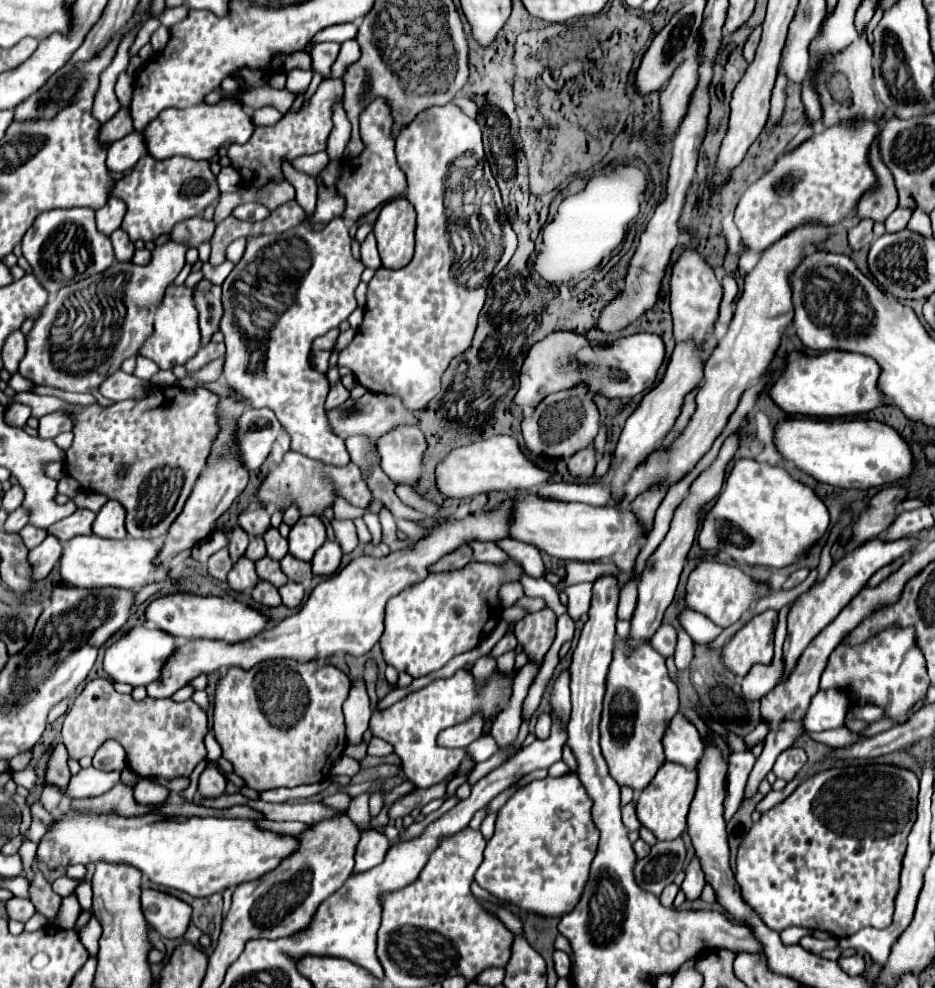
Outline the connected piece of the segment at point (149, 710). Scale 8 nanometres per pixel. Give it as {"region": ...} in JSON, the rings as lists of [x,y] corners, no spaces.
{"region":[[[96,678],[84,686],[68,710],[62,728],[62,742],[68,750],[68,758],[80,760],[84,756],[92,758],[104,740],[114,738],[124,746],[126,764],[136,774],[142,778],[172,778],[190,776],[198,762],[206,758],[206,734],[206,712],[192,700],[172,702],[170,698],[153,699],[147,696],[147,700],[136,702],[130,694],[116,692],[110,678]]]}

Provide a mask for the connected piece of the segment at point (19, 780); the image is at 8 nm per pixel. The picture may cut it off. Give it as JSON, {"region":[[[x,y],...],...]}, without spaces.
{"region":[[[24,769],[23,771],[14,772],[12,780],[17,784],[25,787],[27,790],[36,785],[37,775],[34,769]]]}

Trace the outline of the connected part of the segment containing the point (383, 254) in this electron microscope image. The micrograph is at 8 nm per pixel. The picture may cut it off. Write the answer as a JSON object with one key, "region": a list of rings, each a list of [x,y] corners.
{"region":[[[394,198],[382,206],[374,224],[378,252],[386,268],[402,268],[414,254],[416,210],[406,198]]]}

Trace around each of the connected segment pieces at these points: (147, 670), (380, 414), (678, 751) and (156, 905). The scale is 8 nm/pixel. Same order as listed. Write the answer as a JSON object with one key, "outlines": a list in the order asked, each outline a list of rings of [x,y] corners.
{"outlines":[[[[134,626],[126,636],[122,636],[118,642],[106,648],[104,670],[116,682],[126,682],[132,686],[148,686],[150,682],[156,682],[162,678],[162,670],[166,662],[176,654],[176,650],[178,646],[168,632],[162,632],[158,628]]],[[[368,392],[360,400],[350,398],[342,410],[330,410],[328,418],[340,438],[348,438],[350,434],[370,434],[370,438],[378,438],[398,424],[416,424],[416,418],[402,406],[400,398],[376,392]]],[[[676,714],[662,738],[664,754],[668,762],[676,762],[694,770],[706,750],[704,740],[700,738],[696,726],[688,722],[682,714]]],[[[142,890],[142,912],[160,936],[180,938],[188,928],[192,908],[166,892]]]]}

